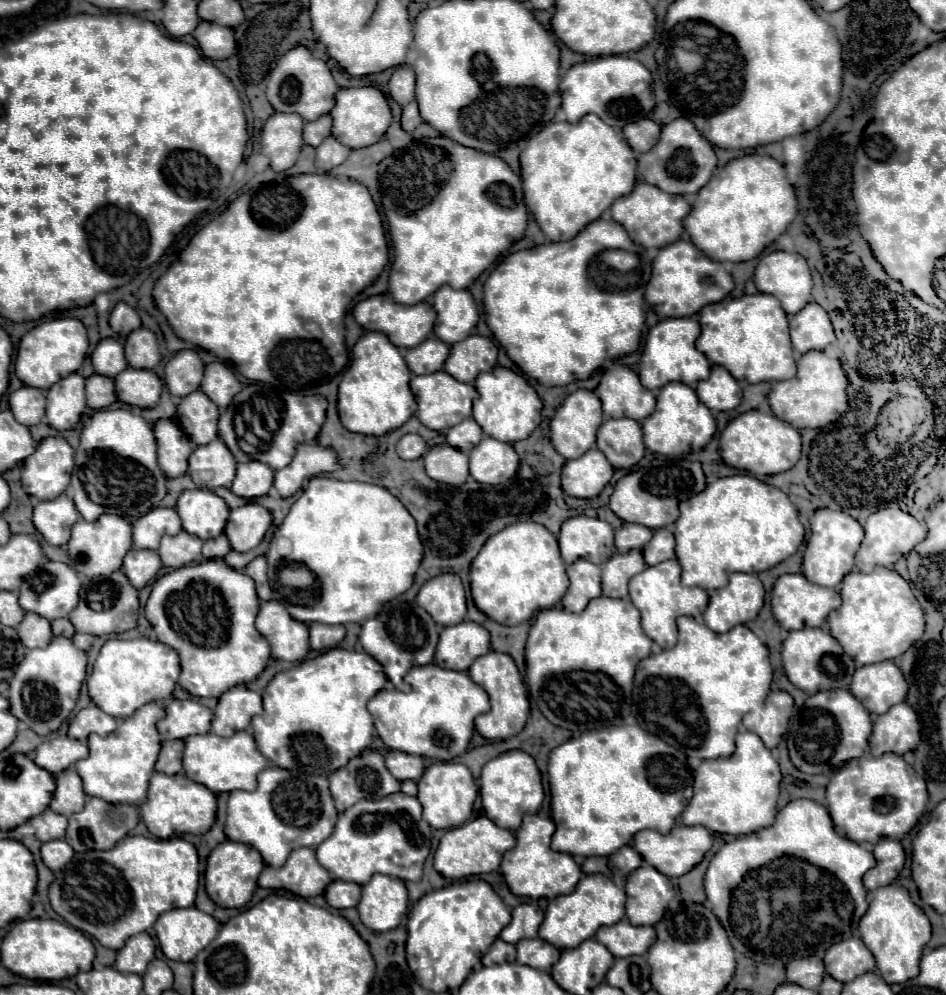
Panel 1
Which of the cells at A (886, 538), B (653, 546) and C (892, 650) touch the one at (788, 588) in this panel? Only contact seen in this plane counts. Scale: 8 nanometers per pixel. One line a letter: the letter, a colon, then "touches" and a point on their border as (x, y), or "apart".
A: apart
B: apart
C: touches (837, 608)

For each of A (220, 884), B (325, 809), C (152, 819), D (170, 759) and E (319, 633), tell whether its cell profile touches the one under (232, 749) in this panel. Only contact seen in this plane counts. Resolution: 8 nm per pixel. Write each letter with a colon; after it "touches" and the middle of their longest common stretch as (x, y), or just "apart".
A: apart
B: touches (256, 783)
C: touches (200, 783)
D: touches (182, 756)
E: apart

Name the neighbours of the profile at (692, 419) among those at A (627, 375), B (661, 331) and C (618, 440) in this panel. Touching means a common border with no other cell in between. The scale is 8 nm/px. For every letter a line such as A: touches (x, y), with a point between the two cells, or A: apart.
A: touches (650, 413)
B: touches (674, 381)
C: touches (642, 437)

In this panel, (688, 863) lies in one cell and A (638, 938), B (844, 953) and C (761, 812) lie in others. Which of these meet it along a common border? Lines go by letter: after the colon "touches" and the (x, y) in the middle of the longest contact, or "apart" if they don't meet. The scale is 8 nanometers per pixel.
A: apart
B: apart
C: touches (699, 825)

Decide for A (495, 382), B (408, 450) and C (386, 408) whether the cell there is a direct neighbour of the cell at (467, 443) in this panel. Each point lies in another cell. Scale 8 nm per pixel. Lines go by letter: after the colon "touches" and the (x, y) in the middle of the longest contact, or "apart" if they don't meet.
A: touches (479, 425)
B: apart
C: apart

